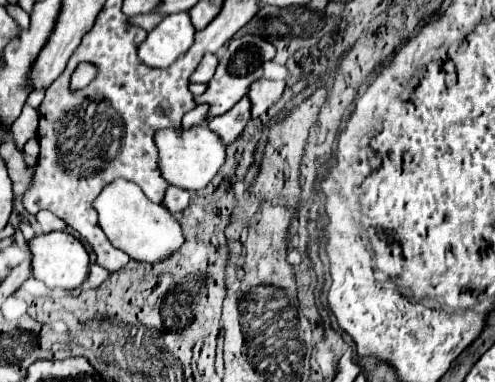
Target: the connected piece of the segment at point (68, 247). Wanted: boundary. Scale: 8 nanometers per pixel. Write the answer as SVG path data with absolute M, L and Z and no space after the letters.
M51 231L35 235L31 241L27 241L29 253L31 253L31 275L39 281L43 281L49 289L75 289L79 287L89 269L89 253L85 251L83 243L75 239L73 235L65 231Z

